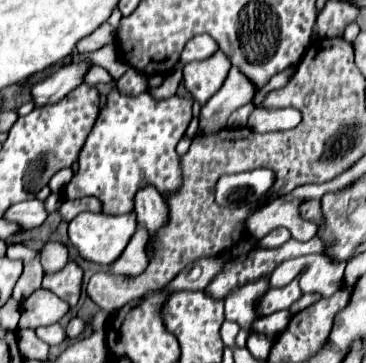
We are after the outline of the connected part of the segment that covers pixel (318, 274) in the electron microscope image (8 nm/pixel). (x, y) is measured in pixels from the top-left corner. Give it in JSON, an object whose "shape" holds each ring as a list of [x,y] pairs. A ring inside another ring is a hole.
{"shape":[[[320,253],[304,255],[284,261],[270,277],[270,287],[286,287],[298,279],[304,293],[320,293],[332,297],[344,285],[344,269],[348,261],[336,261],[332,257],[320,257]]]}

